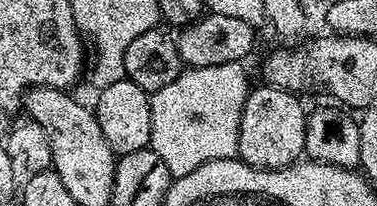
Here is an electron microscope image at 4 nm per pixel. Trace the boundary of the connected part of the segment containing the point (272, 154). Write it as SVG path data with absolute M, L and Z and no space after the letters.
M270 86L254 87L245 100L239 122L237 156L252 168L288 168L302 159L305 151L307 108L292 91Z

